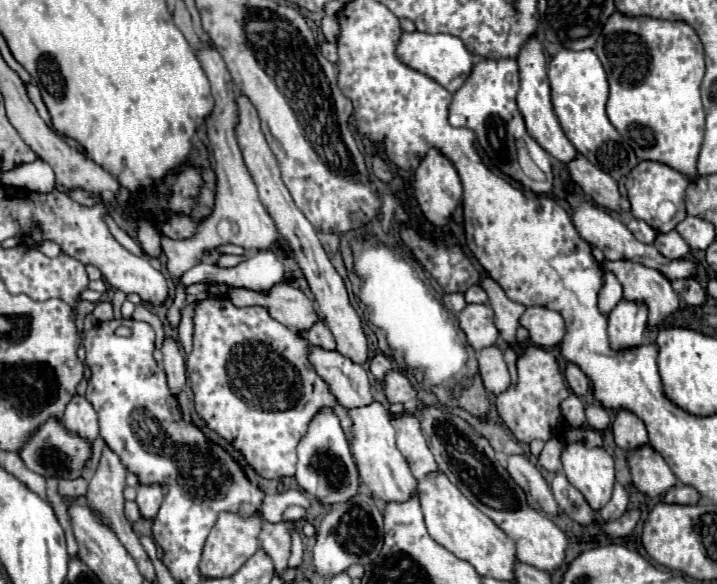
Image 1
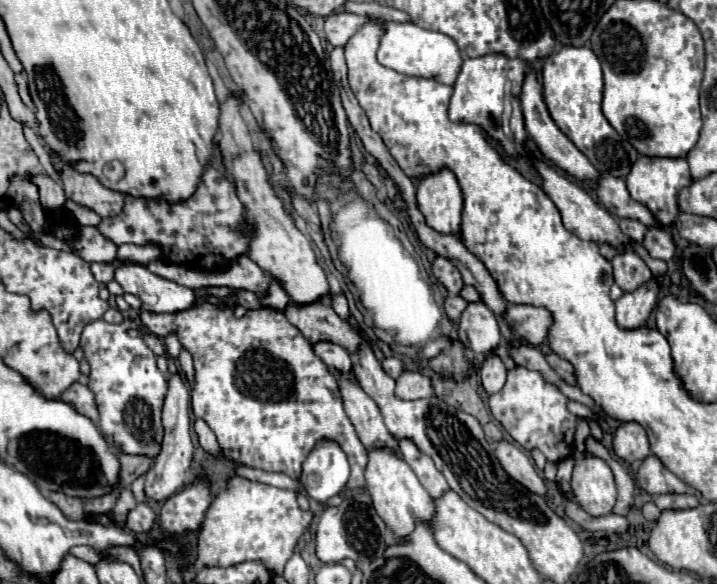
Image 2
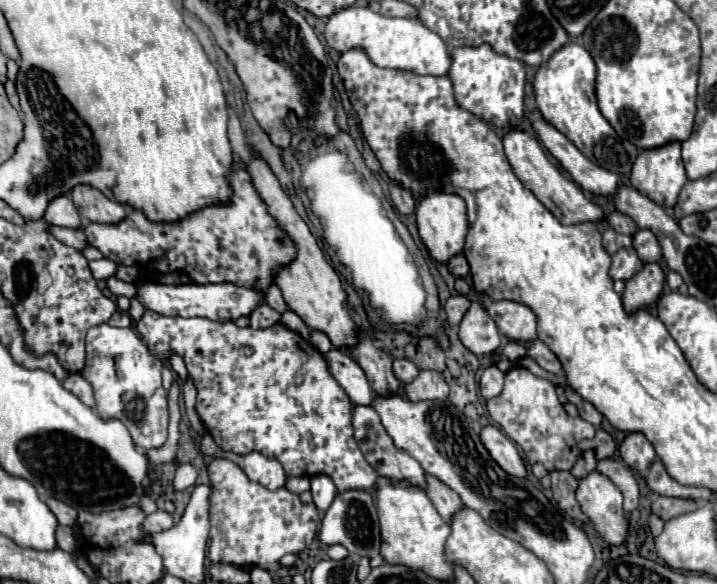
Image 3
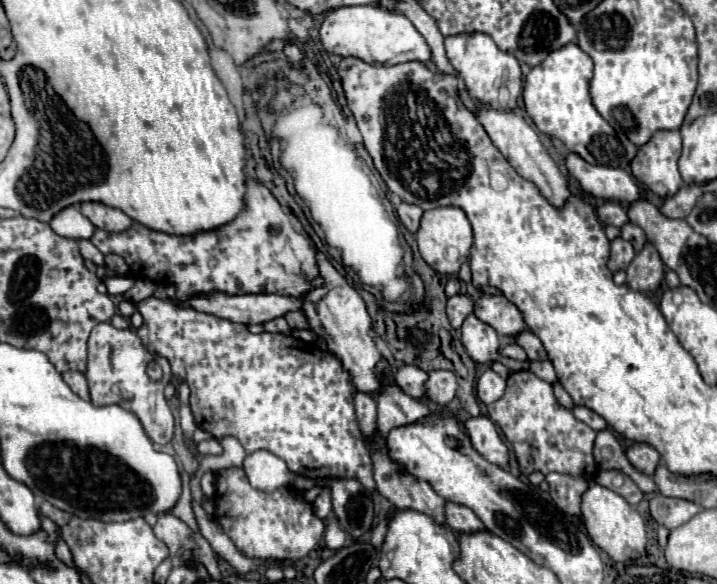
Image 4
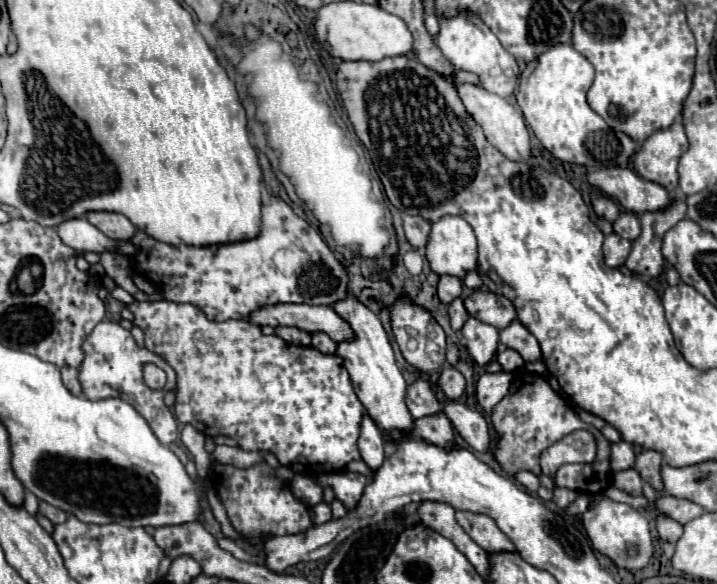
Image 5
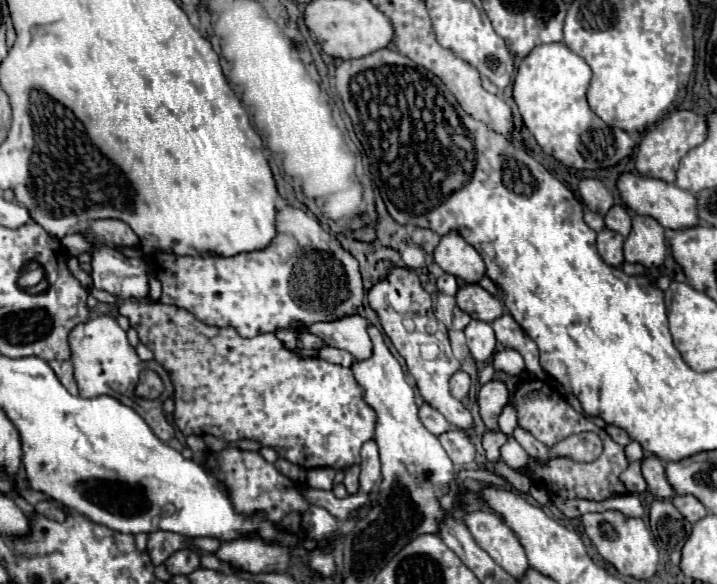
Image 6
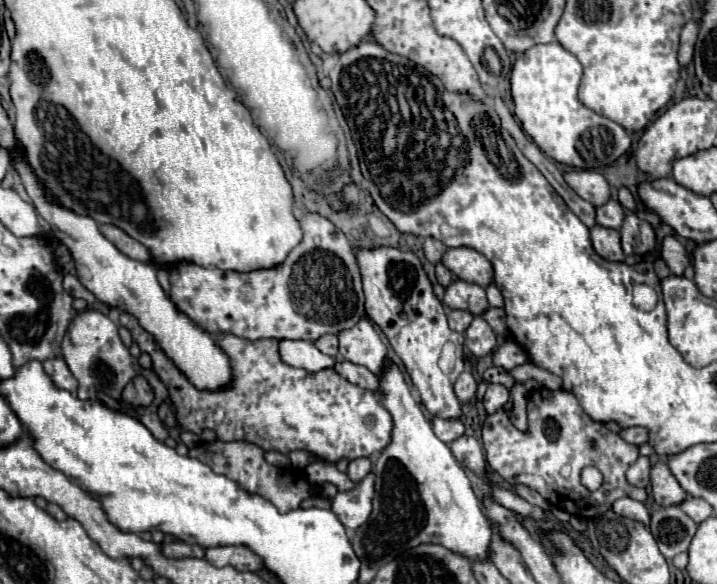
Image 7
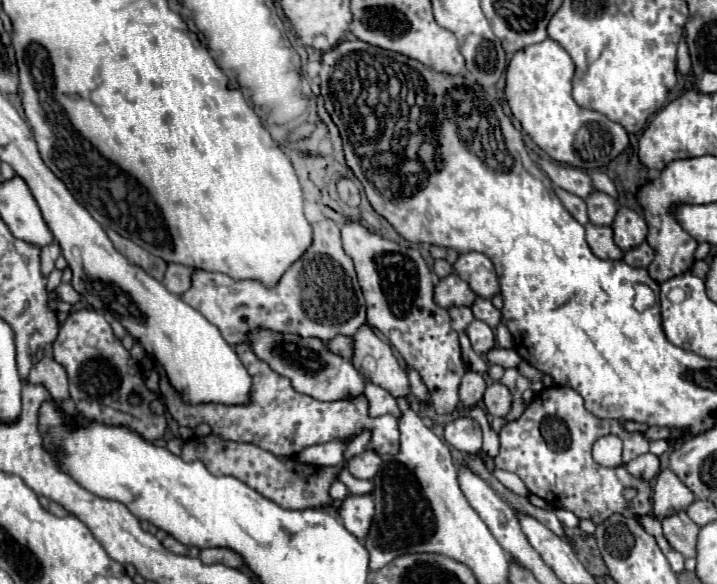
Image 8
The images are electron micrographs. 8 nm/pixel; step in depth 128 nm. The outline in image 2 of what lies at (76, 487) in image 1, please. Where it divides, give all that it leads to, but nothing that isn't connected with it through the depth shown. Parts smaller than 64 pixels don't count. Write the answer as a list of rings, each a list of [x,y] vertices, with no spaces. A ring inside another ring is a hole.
[[[50,492],[50,500],[64,512],[64,516],[68,520],[82,520],[84,518],[82,500],[76,500],[72,496],[64,496],[64,492]]]

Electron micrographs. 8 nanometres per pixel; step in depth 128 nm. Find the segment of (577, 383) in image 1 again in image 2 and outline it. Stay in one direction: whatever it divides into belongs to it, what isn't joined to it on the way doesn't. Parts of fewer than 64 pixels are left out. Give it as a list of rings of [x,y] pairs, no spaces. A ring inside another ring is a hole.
[[[548,354],[546,356],[546,360],[548,360],[548,364],[556,370],[556,374],[562,378],[562,380],[566,380],[568,384],[572,384],[572,386],[576,386],[576,376],[574,376],[574,366],[568,362],[568,360],[562,360],[560,356],[556,356],[556,354]]]

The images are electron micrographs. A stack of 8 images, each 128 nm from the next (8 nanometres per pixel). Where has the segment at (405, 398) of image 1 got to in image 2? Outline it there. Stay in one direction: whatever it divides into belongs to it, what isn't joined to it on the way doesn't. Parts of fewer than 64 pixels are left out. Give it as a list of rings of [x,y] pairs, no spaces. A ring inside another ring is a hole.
[[[402,372],[396,378],[396,396],[402,400],[418,400],[418,398],[430,398],[432,386],[430,378],[418,374],[418,372]]]

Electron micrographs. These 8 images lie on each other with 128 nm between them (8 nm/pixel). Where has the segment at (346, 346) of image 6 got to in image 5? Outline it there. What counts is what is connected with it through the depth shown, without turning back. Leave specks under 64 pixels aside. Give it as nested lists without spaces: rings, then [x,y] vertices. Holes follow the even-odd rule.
[[[268,304],[268,308],[256,308],[248,320],[254,326],[296,326],[304,332],[326,332],[334,342],[350,340],[352,330],[332,308],[316,308],[314,304]]]

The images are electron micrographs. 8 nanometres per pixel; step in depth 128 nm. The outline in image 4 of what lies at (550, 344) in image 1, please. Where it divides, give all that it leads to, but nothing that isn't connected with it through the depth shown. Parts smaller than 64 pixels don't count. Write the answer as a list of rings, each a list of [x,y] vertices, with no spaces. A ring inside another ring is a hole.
[[[502,294],[482,296],[474,304],[474,314],[480,320],[484,320],[486,324],[490,324],[498,334],[504,334],[504,336],[516,338],[518,334],[528,330],[522,312],[510,300],[506,300]]]

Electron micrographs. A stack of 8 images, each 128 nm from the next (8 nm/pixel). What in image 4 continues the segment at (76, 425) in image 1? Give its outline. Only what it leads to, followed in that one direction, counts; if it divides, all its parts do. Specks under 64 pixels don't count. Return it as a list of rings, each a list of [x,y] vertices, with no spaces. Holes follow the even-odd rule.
[[[68,370],[68,372],[62,374],[62,378],[64,378],[64,382],[66,382],[82,400],[90,400],[88,382],[86,382],[86,376],[84,376],[82,372],[72,372],[72,370]]]

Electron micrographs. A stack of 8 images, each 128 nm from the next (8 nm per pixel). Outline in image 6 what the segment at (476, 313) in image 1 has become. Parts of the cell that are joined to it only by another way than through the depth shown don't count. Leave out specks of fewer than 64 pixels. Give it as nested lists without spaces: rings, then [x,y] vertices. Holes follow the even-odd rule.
[[[472,320],[466,328],[464,328],[466,340],[468,340],[468,348],[470,354],[474,356],[474,360],[478,362],[486,362],[496,348],[496,338],[494,338],[494,330],[492,324],[482,322],[482,320]]]

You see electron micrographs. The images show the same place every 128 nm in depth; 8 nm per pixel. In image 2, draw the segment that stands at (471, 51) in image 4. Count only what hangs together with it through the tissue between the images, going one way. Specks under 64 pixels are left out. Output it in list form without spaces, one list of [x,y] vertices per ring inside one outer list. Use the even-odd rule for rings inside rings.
[[[486,54],[480,58],[466,58],[462,64],[462,70],[458,74],[458,80],[454,84],[454,94],[450,98],[450,120],[452,122],[468,122],[478,124],[490,140],[496,140],[508,156],[516,156],[516,152],[510,148],[510,140],[506,138],[502,130],[502,116],[504,110],[510,108],[510,130],[514,132],[516,146],[524,146],[528,140],[528,134],[524,130],[524,118],[520,110],[520,88],[524,80],[524,68],[526,64],[518,58],[508,58],[504,54]]]

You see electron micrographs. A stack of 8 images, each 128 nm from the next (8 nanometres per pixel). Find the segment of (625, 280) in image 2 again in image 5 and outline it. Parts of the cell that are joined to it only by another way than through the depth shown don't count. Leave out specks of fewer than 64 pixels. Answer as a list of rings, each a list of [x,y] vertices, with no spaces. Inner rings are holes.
[[[608,234],[604,238],[604,260],[608,266],[612,268],[620,268],[624,264],[624,260],[628,258],[632,244],[630,240],[620,238],[618,234]]]

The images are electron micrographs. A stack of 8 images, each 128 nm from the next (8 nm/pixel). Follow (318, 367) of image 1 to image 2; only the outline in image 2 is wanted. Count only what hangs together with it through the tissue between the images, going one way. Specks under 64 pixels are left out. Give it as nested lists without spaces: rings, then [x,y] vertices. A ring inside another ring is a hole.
[[[332,368],[332,374],[338,380],[338,388],[340,388],[340,396],[342,396],[342,402],[344,402],[344,410],[346,410],[350,422],[354,424],[362,444],[366,448],[372,448],[372,446],[398,448],[396,438],[388,432],[388,428],[382,422],[380,408],[360,388],[356,376],[352,372],[340,372],[336,368]]]

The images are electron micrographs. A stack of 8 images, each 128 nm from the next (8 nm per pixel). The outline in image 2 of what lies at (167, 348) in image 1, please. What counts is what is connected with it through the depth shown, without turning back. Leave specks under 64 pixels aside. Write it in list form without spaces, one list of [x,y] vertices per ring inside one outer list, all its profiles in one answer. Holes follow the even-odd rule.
[[[180,372],[176,374],[168,374],[168,394],[164,400],[164,414],[162,414],[162,422],[164,422],[164,442],[162,442],[162,452],[156,458],[156,462],[152,464],[152,468],[144,474],[146,478],[146,498],[160,502],[170,498],[180,486],[184,486],[186,478],[188,478],[188,470],[192,464],[192,438],[190,438],[190,390],[188,384],[184,380],[184,376]]]

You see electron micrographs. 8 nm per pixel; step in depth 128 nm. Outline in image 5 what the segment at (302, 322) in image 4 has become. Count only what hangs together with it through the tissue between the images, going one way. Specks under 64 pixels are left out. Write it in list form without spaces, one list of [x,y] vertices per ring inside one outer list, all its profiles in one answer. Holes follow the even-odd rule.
[[[310,332],[310,338],[312,338],[312,348],[324,352],[324,354],[332,354],[336,352],[336,342],[330,340],[328,334],[324,332]]]

